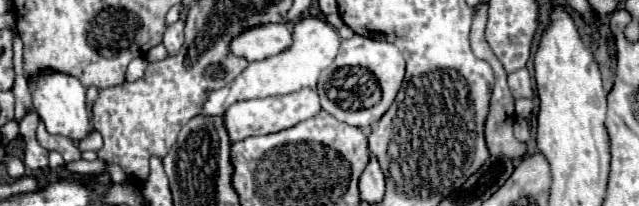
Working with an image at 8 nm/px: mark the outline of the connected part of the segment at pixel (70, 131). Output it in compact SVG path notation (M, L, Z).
M39 71L39 75L29 79L29 89L33 95L33 107L43 119L45 127L53 135L65 135L73 141L81 141L91 131L89 111L85 103L85 87L73 75L63 75L59 71Z

